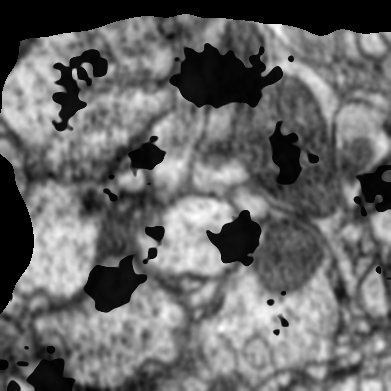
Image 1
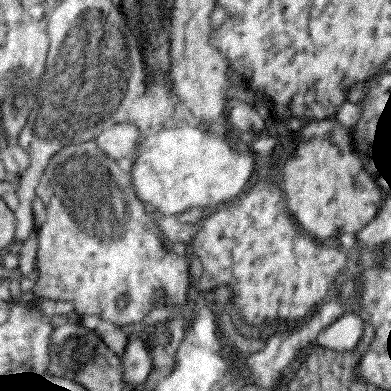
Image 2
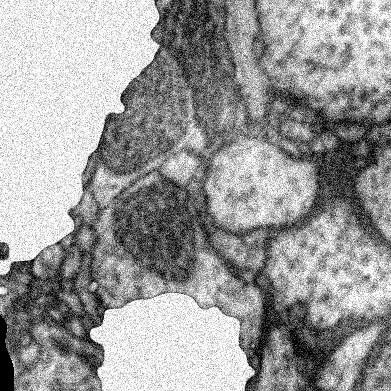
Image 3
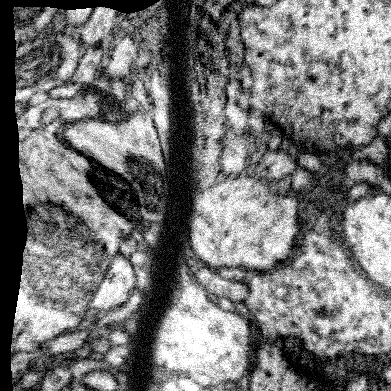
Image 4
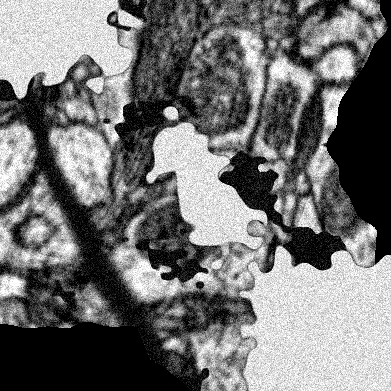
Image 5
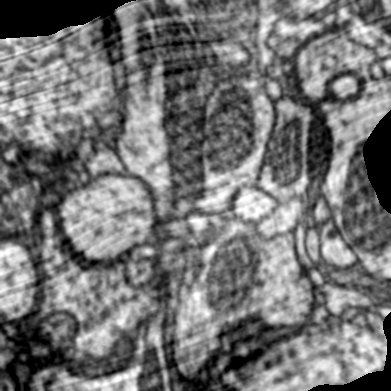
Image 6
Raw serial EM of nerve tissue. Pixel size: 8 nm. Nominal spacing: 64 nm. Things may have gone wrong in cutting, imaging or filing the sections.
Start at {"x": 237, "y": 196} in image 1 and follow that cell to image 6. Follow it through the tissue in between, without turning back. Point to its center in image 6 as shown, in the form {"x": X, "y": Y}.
{"x": 252, "y": 205}

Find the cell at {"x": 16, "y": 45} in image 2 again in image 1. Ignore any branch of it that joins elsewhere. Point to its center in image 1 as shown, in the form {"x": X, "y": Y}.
{"x": 363, "y": 144}

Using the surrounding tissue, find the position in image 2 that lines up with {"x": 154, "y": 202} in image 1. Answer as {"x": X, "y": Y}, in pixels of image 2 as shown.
{"x": 224, "y": 136}

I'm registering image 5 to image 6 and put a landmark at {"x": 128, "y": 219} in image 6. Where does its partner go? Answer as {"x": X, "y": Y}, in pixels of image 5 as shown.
{"x": 83, "y": 178}

